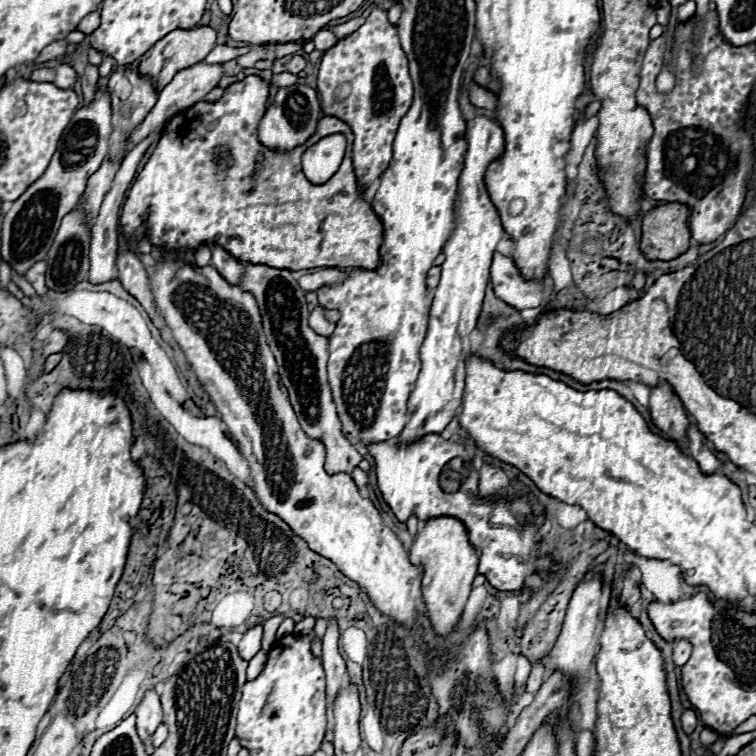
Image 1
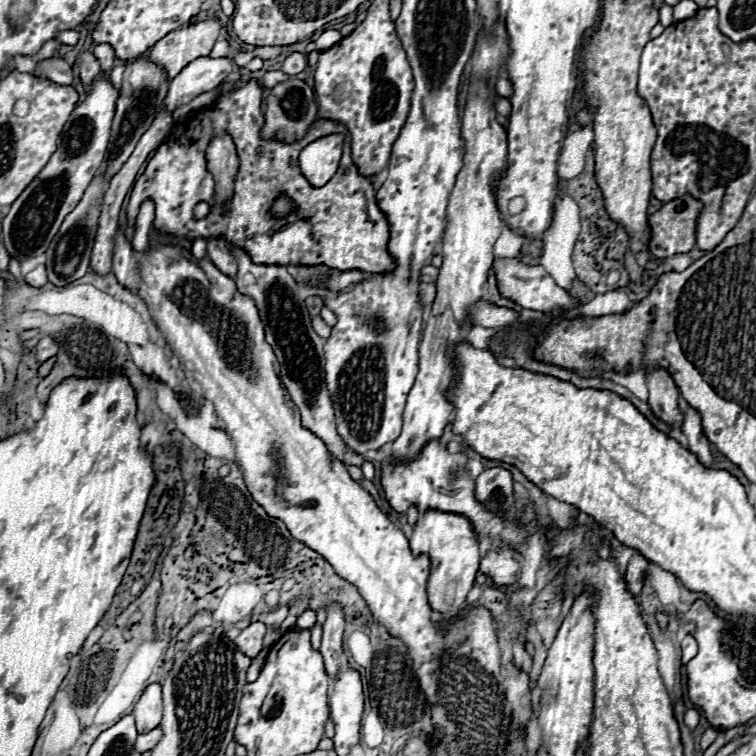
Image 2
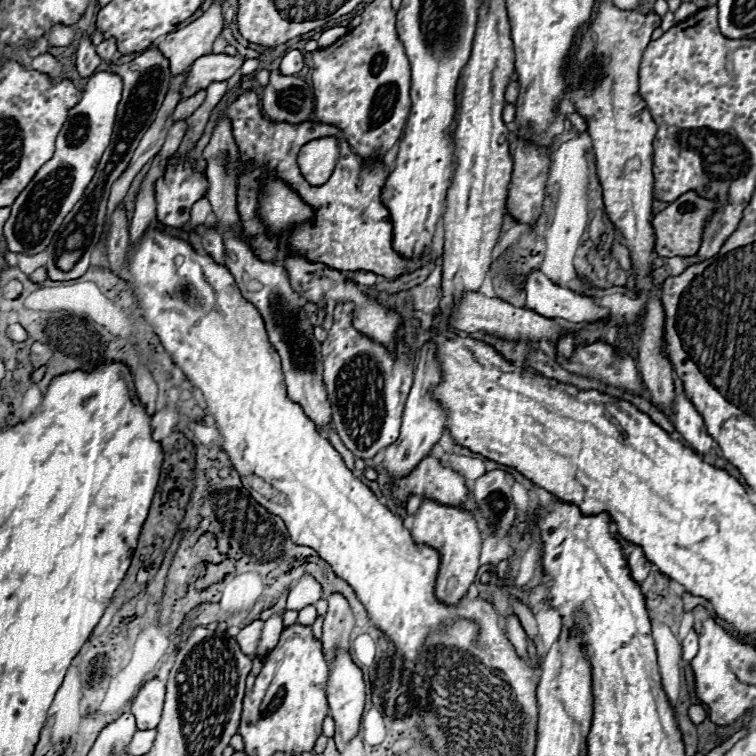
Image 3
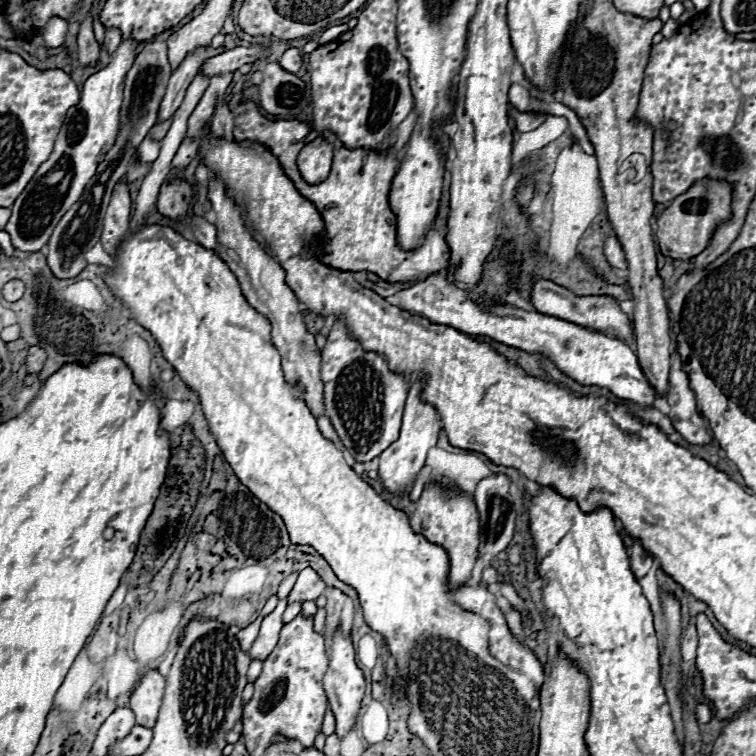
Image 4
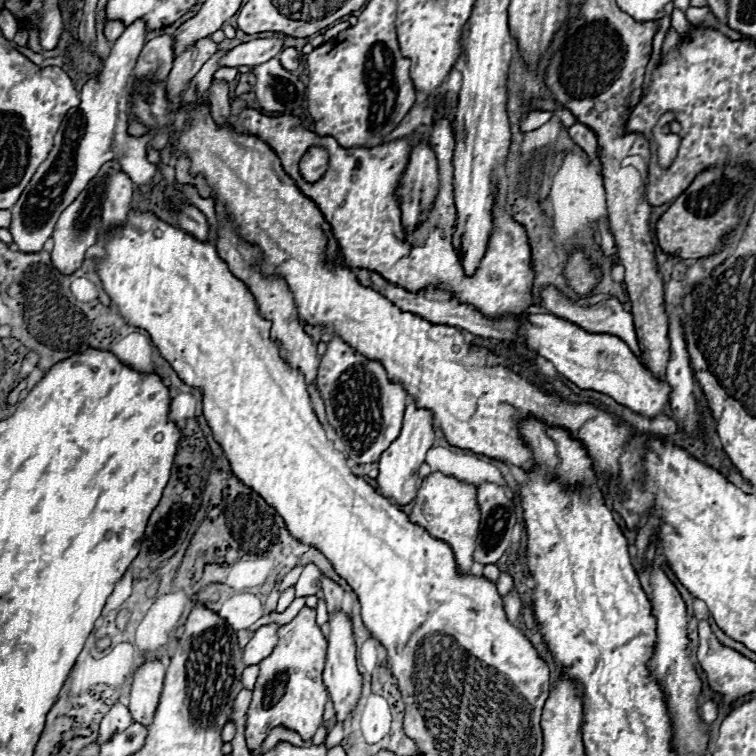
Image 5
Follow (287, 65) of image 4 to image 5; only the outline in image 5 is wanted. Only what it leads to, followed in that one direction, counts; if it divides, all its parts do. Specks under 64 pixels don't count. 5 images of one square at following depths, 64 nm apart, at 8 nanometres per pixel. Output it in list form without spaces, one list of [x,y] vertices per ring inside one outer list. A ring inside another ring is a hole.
[[[286,48],[286,50],[282,50],[280,54],[278,54],[278,60],[282,62],[282,66],[286,68],[286,70],[296,70],[298,68],[298,64],[300,64],[300,52],[296,50],[296,48]]]

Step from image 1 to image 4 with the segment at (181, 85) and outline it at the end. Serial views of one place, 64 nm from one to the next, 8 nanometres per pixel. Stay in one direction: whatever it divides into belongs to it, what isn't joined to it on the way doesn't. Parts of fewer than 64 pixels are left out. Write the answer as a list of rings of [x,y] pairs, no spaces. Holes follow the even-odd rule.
[[[252,44],[250,46],[240,46],[240,48],[234,48],[234,50],[228,50],[228,52],[206,58],[200,66],[200,74],[204,74],[206,78],[220,76],[220,74],[230,74],[230,72],[236,72],[240,66],[244,66],[248,62],[256,62],[256,60],[266,58],[268,54],[270,52],[264,50],[262,46],[252,46]]]

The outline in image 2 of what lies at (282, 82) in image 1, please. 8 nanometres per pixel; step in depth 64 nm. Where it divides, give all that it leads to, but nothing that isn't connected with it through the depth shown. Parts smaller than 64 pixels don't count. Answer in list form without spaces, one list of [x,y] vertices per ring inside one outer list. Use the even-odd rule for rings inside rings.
[[[267,71],[262,79],[262,84],[265,88],[271,89],[279,82],[286,81],[292,78],[293,78],[292,76],[288,76],[284,74],[282,71]],[[269,73],[277,73],[277,74],[269,74]]]

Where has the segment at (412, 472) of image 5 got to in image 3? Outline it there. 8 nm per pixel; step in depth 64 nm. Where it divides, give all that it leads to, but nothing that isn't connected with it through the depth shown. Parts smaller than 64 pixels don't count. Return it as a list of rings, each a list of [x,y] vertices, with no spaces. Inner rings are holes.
[[[426,342],[420,352],[418,352],[418,364],[416,364],[416,374],[414,374],[414,384],[410,390],[410,396],[406,400],[406,408],[404,408],[404,416],[402,416],[402,430],[400,436],[394,444],[388,446],[386,450],[386,460],[382,462],[386,474],[390,478],[396,476],[406,476],[408,472],[412,472],[416,468],[416,464],[428,456],[428,452],[434,448],[434,444],[440,440],[442,430],[446,426],[446,410],[444,406],[434,400],[432,392],[434,388],[442,382],[442,372],[440,372],[440,362],[436,358],[436,344],[434,342]]]

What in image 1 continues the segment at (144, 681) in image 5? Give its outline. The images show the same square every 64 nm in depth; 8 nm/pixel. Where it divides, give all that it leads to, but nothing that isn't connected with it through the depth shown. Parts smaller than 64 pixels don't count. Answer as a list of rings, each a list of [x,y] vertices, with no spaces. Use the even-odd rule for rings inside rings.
[[[148,690],[142,702],[136,708],[136,726],[138,726],[138,736],[144,742],[146,753],[151,755],[155,751],[150,744],[150,736],[154,730],[162,724],[162,708],[160,708],[160,698],[156,696],[154,690]]]

